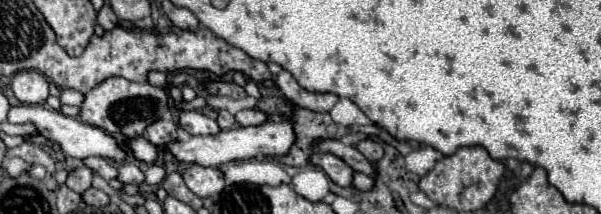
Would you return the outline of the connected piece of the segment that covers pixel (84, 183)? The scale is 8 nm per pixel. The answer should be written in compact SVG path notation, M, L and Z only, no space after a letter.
M81 167L81 169L69 171L67 187L73 189L73 191L77 191L77 193L83 193L85 189L91 187L91 179L93 179L93 171L89 167Z

